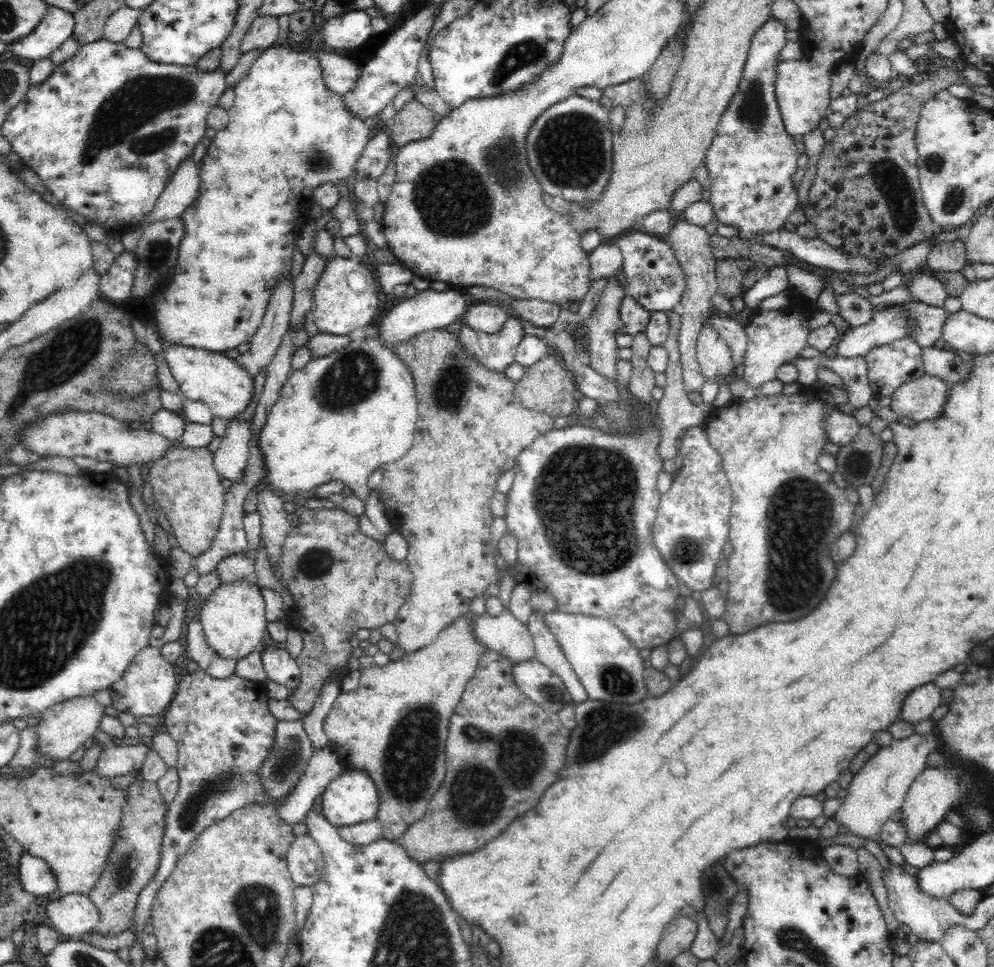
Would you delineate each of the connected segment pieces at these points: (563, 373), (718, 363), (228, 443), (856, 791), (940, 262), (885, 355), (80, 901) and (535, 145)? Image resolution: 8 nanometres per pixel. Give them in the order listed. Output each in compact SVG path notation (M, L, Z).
M548 354L544 356L540 362L536 362L534 366L530 366L526 370L526 376L516 382L516 390L514 390L514 398L516 402L524 408L524 410L532 410L532 412L542 412L542 414L548 414L552 416L554 420L558 416L564 416L568 418L570 412L574 410L574 394L576 394L576 386L574 386L574 380L570 376L568 370L564 370L558 360L556 360L556 354Z
M704 324L698 334L698 364L706 382L732 376L736 370L726 340L722 340L718 330L710 328L710 324Z
M240 414L228 420L226 434L222 444L214 454L214 466L218 474L232 484L244 480L250 458L250 440L252 440L252 420L242 420Z
M936 730L930 736L912 734L900 742L894 740L888 748L880 748L880 752L872 760L868 760L864 764L864 768L854 776L854 780L848 788L848 796L842 800L842 806L832 816L832 820L838 824L838 828L840 826L848 828L850 834L854 834L854 836L874 840L884 850L884 854L890 858L890 862L894 866L902 866L904 858L900 854L900 848L884 844L880 840L880 834L882 834L884 824L890 822L890 818L902 810L902 806L906 802L906 794L912 788L912 784L916 782L916 778L928 768L926 766L928 754L938 748L940 748L940 738L938 738Z
M954 240L954 242L942 242L938 246L930 248L928 254L928 268L934 272L962 272L970 262L966 258L966 242Z
M900 338L868 352L868 382L874 396L892 398L902 384L922 378L926 374L922 354L924 348L912 338Z
M70 894L62 898L54 896L46 912L52 922L52 928L64 940L68 938L78 940L82 934L88 934L100 922L98 908L92 904L90 896L82 894Z
M570 96L544 112L528 134L528 164L550 198L562 198L580 210L600 204L612 178L614 132L608 110L584 96Z

